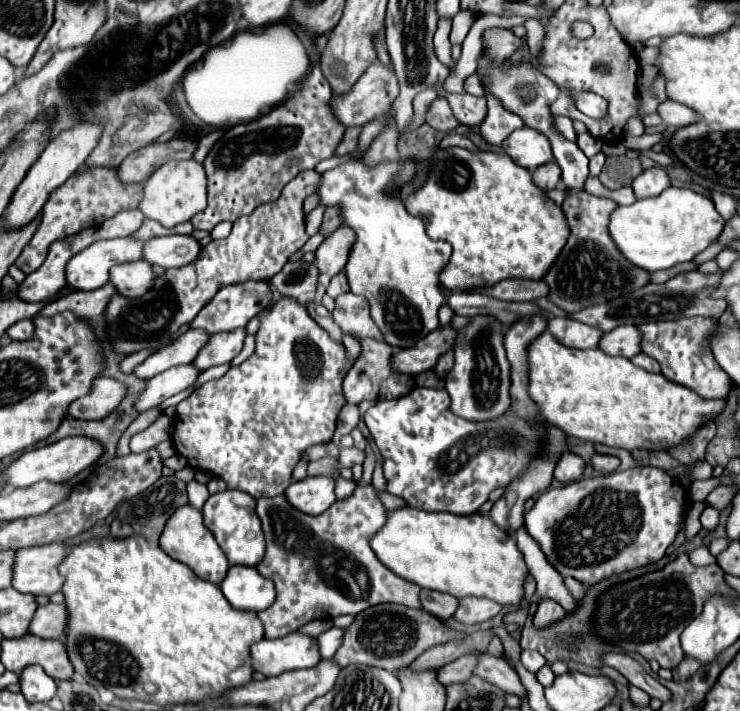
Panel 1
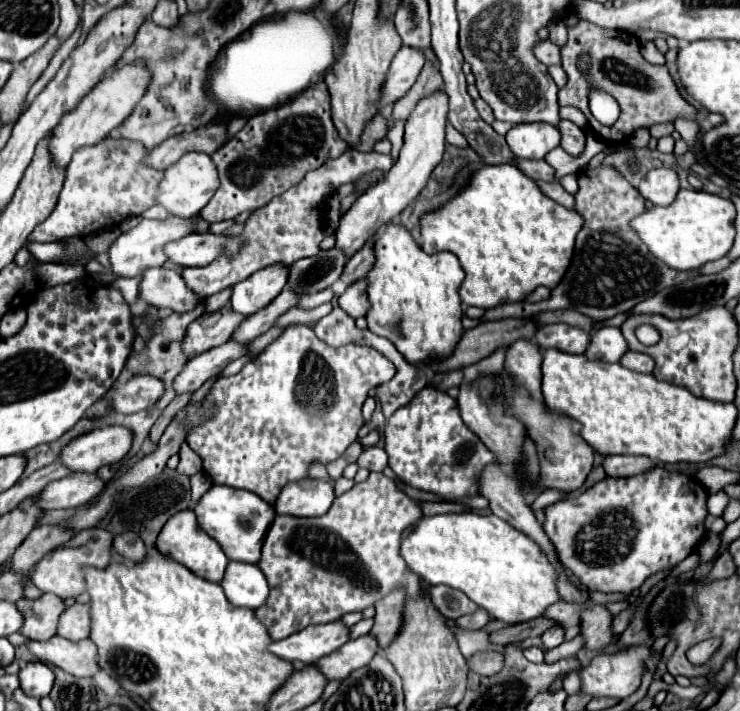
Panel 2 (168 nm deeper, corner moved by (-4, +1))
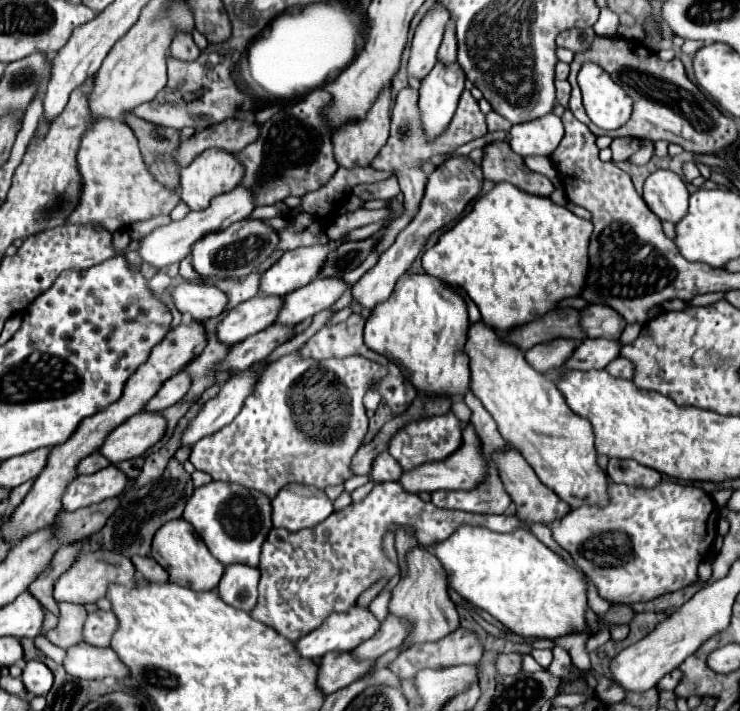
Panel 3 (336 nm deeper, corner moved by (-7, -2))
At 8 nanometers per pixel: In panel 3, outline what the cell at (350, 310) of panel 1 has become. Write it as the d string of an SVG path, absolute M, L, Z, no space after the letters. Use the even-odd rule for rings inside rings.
M455 155L451 159L447 159L443 165L439 165L431 175L429 175L429 181L427 181L427 187L425 187L425 197L419 205L419 211L417 215L411 219L411 223L397 235L395 243L379 257L377 265L373 269L369 269L353 287L353 297L355 301L365 307L365 309L373 309L375 305L379 305L379 301L385 301L393 287L395 287L395 281L409 271L411 263L415 261L415 257L421 253L421 249L425 247L425 243L429 241L431 233L435 233L437 229L445 227L447 223L455 221L467 207L467 203L479 195L483 187L483 171L477 163L473 163L467 155Z

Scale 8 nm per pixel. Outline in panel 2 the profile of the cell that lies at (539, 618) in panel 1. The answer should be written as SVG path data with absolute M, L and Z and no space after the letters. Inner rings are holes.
M552 626L552 628L548 628L544 634L542 634L542 644L546 646L546 648L556 648L556 646L560 646L564 642L564 628L562 626Z

